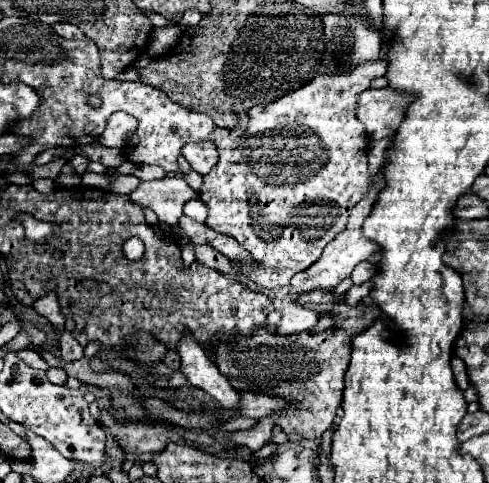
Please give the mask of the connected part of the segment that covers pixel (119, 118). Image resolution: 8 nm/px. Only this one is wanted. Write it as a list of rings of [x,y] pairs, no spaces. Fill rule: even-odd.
[[[115,112],[107,120],[107,128],[105,128],[103,136],[99,138],[99,144],[107,146],[107,148],[123,148],[127,144],[127,140],[135,134],[137,126],[139,124],[137,124],[135,116],[129,116],[127,112]]]

